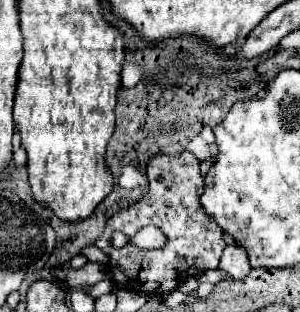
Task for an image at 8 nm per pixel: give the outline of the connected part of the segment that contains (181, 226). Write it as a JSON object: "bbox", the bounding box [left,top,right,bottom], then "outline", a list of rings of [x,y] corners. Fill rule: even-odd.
{"bbox":[94,150,226,296],"outline":[[[184,150],[178,156],[158,154],[146,164],[146,176],[150,182],[148,194],[136,204],[122,208],[106,222],[104,234],[94,242],[108,256],[108,276],[118,290],[142,290],[142,294],[162,296],[176,290],[186,278],[198,276],[220,264],[222,250],[226,246],[222,238],[222,228],[216,226],[212,218],[204,214],[198,198],[204,190],[204,178],[200,174],[200,160]],[[144,226],[156,226],[166,236],[166,244],[154,250],[142,250],[134,242],[116,250],[108,244],[114,230],[122,230],[134,236]]]}

